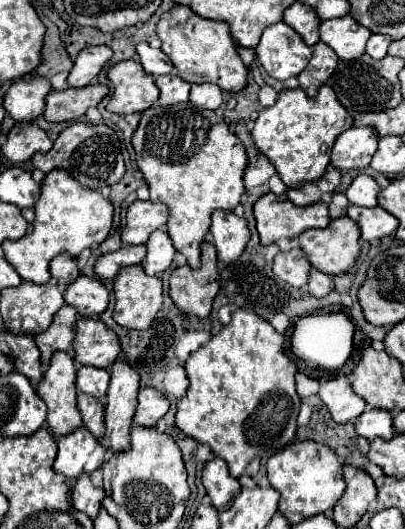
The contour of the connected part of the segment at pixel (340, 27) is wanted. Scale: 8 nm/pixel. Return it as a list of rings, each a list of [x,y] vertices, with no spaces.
[[[352,16],[324,20],[320,24],[320,40],[326,42],[340,60],[358,60],[370,38],[368,28],[356,24]]]

